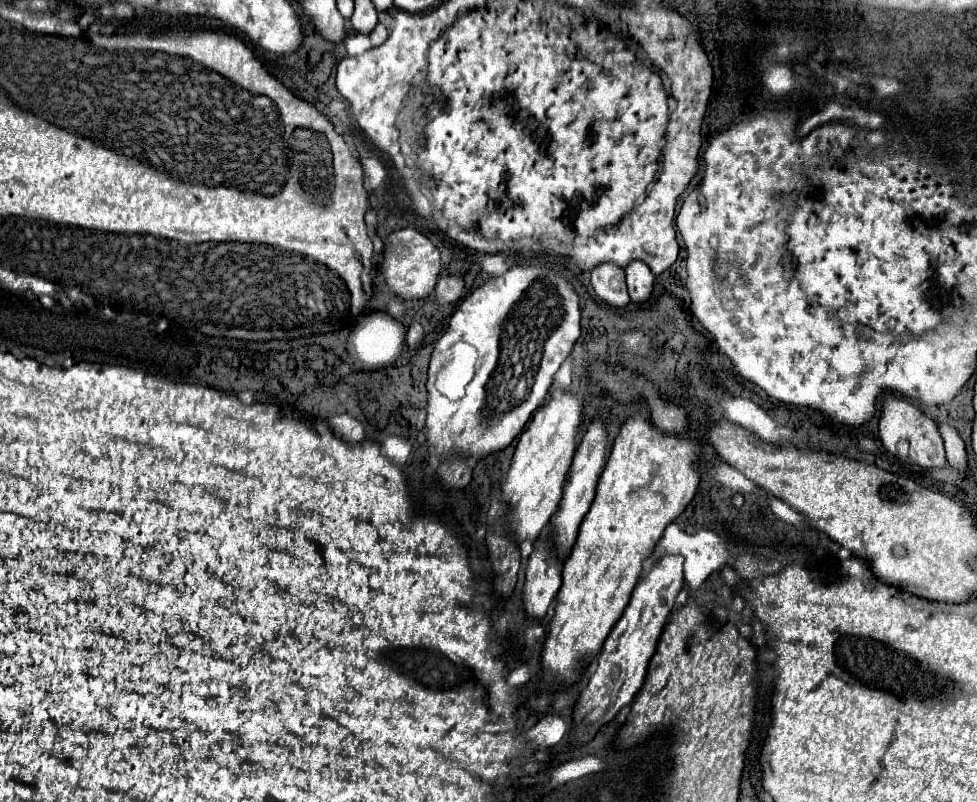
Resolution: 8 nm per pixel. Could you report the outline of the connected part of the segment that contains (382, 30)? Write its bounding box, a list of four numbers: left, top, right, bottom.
[369,23,389,47]

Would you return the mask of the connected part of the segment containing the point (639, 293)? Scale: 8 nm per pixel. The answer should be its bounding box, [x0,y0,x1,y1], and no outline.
[625,261,655,303]

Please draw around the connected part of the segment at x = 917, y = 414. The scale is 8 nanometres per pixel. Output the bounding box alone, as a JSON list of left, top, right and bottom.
[879,395,947,469]

